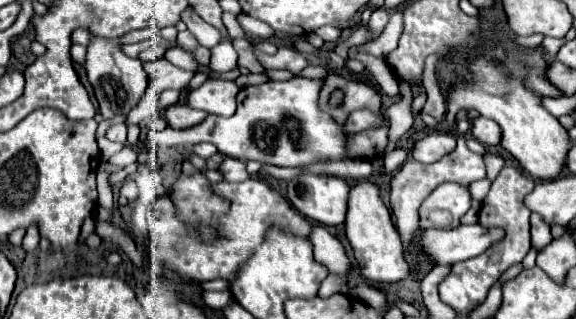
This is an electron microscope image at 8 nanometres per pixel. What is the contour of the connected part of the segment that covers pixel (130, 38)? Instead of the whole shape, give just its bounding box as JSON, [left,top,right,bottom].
[87,29,155,119]

